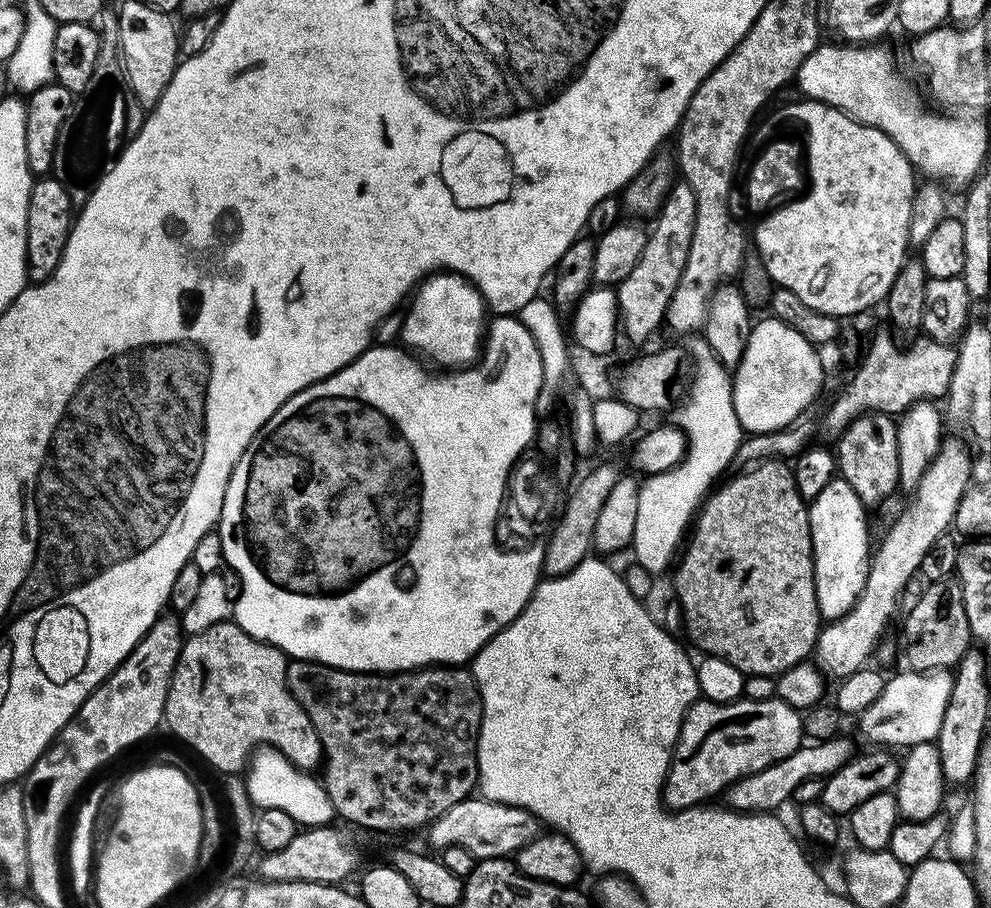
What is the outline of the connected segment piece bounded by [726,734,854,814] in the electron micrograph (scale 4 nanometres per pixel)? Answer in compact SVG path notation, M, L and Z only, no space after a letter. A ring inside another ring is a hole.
M847 735L835 736L832 740L821 740L811 746L801 746L794 754L790 754L785 760L779 760L760 772L749 776L743 776L735 784L727 789L727 807L731 811L741 814L768 814L773 810L780 810L784 799L795 790L799 784L812 780L815 776L827 778L835 774L843 764L848 763L853 755L852 744L846 738ZM812 747L812 748L808 748Z

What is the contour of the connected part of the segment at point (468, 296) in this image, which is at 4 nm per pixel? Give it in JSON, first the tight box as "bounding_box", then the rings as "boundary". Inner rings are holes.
{"bounding_box":[400,274,486,370],"boundary":[[[433,274],[415,289],[411,300],[412,305],[400,328],[403,347],[419,354],[425,361],[433,360],[444,370],[475,365],[486,336],[486,305],[479,290],[462,276]]]}

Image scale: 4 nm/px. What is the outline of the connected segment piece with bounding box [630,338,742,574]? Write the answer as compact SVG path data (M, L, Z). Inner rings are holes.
M702 338L693 340L696 341L692 344L692 352L690 348L690 360L696 363L696 377L693 380L691 377L690 395L683 401L685 404L675 420L688 442L688 450L675 468L648 476L646 482L640 484L638 494L638 519L634 521L630 552L636 555L633 556L635 563L653 574L659 574L671 562L672 555L674 560L693 523L694 513L713 487L712 480L719 481L725 475L723 472L730 468L742 439L742 429L732 401L729 369Z

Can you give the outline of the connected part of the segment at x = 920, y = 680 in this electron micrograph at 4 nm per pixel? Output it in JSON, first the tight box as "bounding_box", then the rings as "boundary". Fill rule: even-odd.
{"bounding_box":[858,670,953,750],"boundary":[[[903,670],[897,676],[887,677],[882,698],[860,713],[858,723],[860,732],[869,736],[876,746],[899,746],[904,750],[920,743],[933,743],[939,737],[942,714],[952,693],[953,673],[948,670],[939,672],[914,672]]]}

